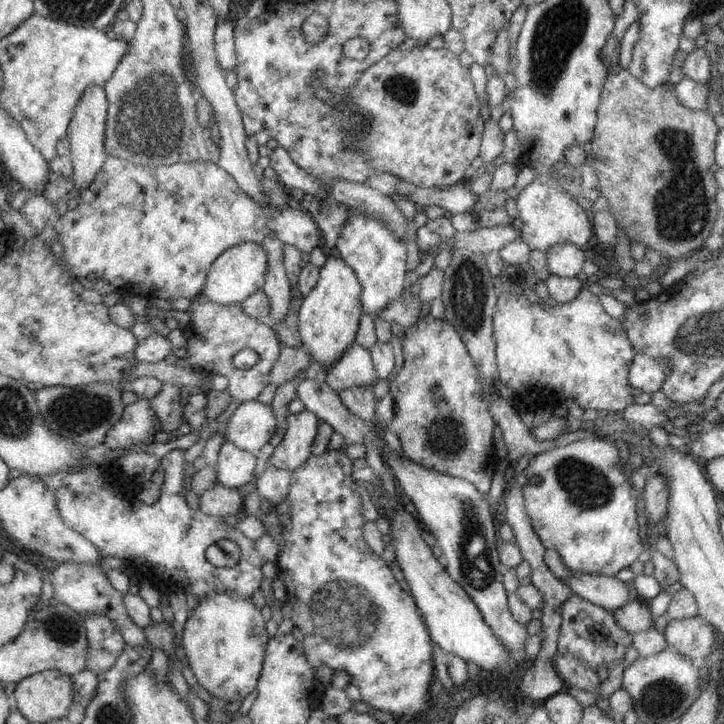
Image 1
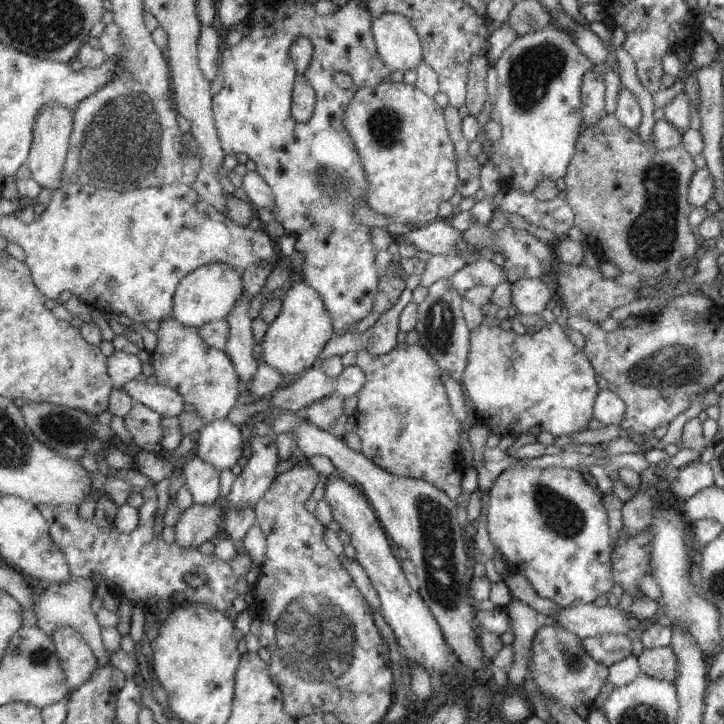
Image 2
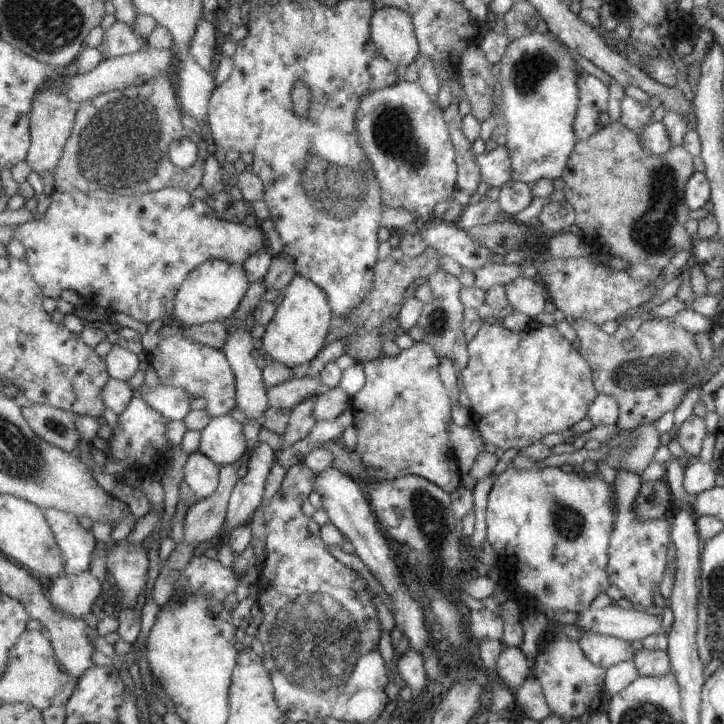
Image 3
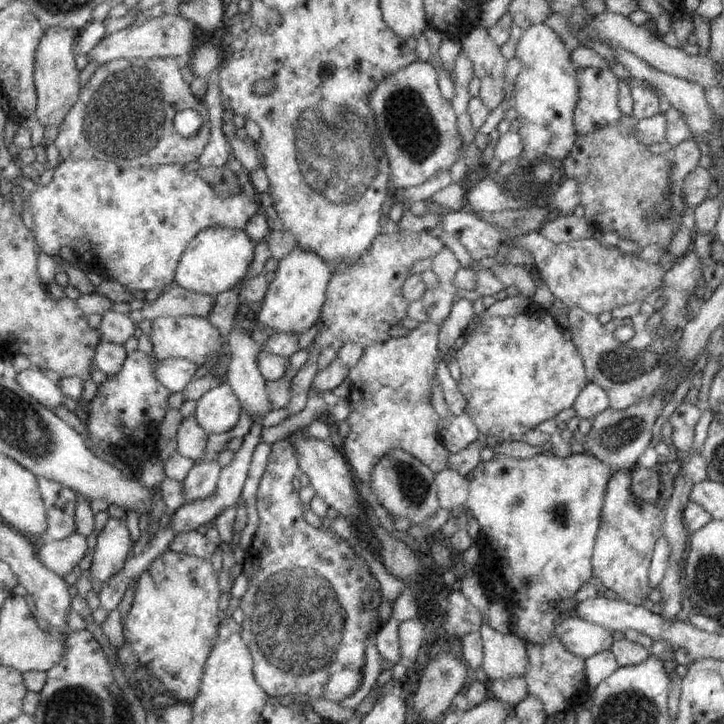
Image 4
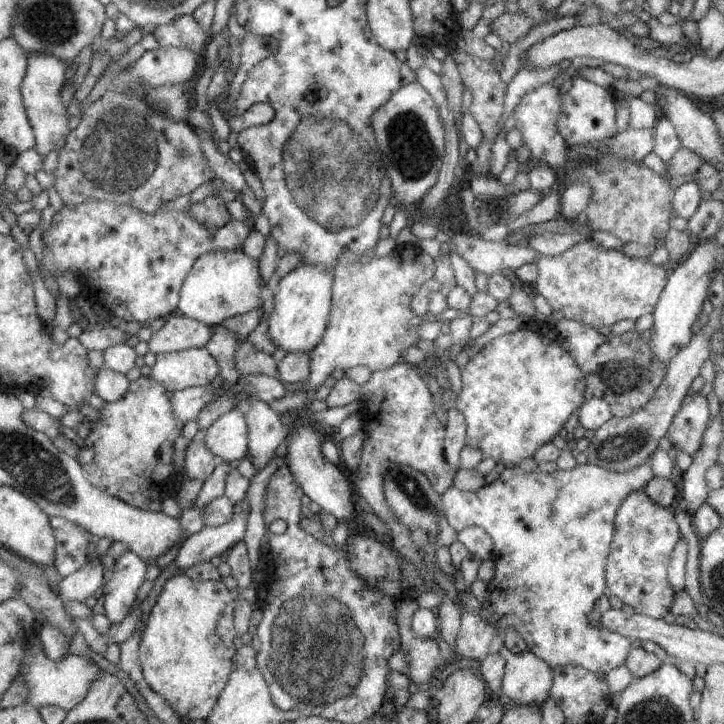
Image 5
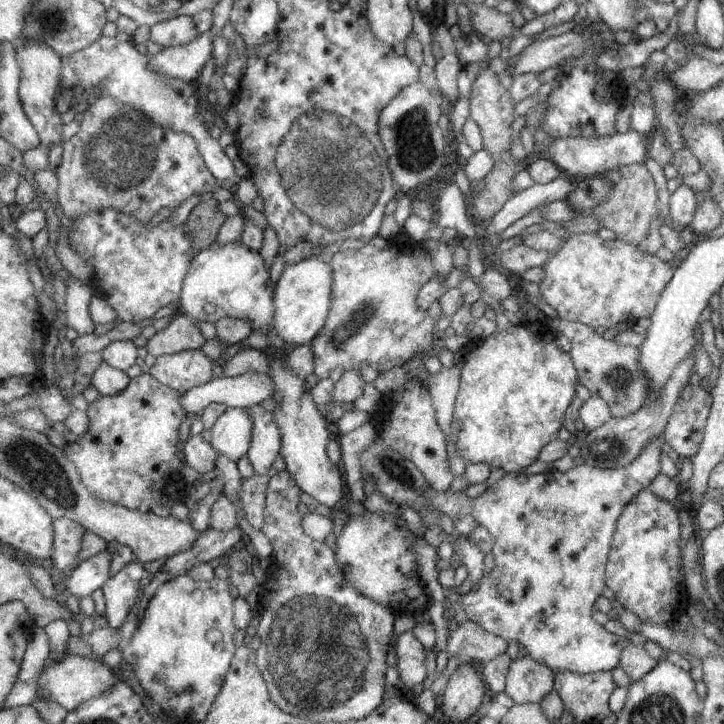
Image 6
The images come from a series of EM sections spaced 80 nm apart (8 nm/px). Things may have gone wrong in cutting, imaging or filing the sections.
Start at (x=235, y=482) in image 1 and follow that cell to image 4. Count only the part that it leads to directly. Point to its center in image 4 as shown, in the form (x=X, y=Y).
(x=191, y=439)

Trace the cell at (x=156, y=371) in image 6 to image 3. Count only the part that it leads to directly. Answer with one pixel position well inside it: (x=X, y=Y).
(x=201, y=371)

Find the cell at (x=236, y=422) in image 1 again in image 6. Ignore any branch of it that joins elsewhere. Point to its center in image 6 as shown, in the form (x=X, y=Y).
(x=230, y=436)

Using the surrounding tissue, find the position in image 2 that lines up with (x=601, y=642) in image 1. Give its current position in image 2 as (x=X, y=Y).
(x=576, y=668)

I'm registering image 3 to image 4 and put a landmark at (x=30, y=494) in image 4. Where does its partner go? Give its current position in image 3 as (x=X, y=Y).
(x=41, y=531)

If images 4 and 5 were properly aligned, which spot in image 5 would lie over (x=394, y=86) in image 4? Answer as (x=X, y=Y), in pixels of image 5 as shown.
(x=387, y=107)

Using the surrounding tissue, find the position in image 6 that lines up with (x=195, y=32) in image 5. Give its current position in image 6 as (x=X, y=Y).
(x=195, y=32)

